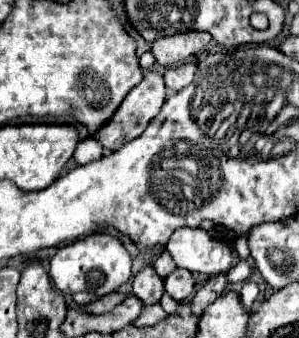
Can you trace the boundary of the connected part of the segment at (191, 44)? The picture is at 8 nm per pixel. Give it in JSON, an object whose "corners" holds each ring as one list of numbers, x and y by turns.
{"corners":[[200,31,168,35,152,43,152,53,156,61,162,65,176,65,176,63,182,63,186,57,204,49,208,41,210,41,210,35]]}

